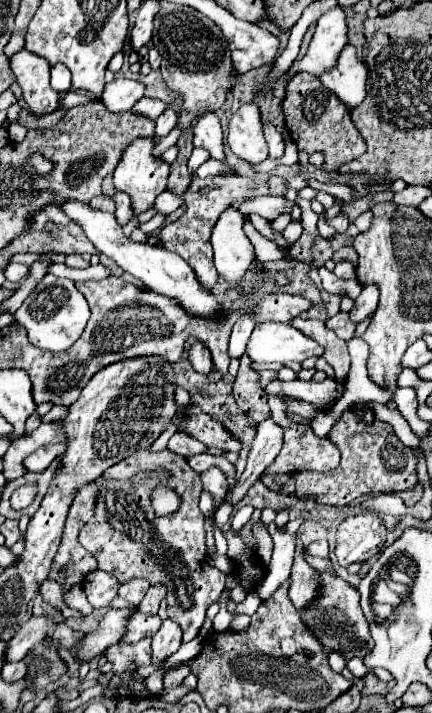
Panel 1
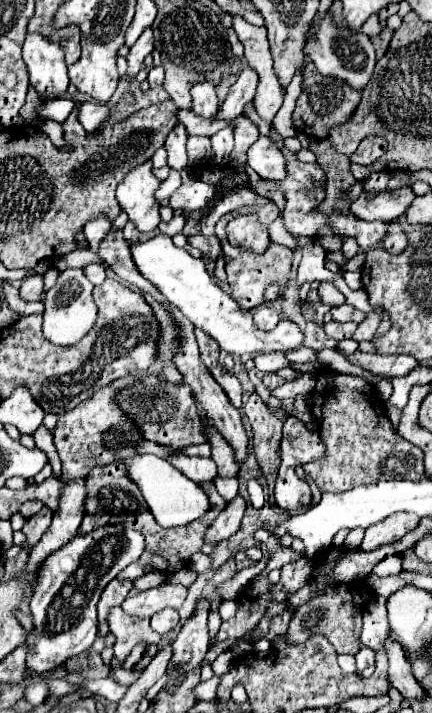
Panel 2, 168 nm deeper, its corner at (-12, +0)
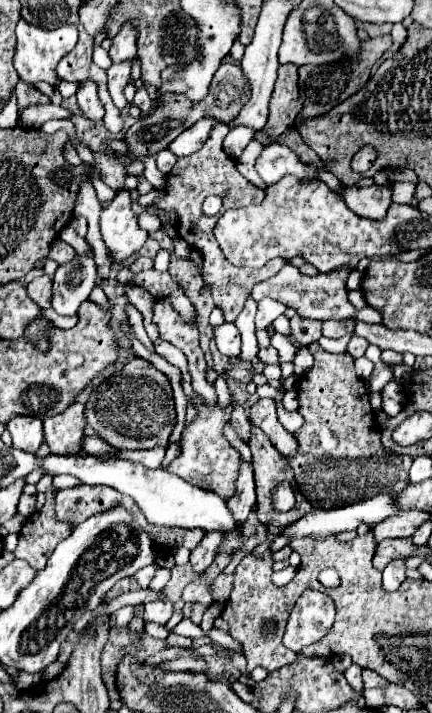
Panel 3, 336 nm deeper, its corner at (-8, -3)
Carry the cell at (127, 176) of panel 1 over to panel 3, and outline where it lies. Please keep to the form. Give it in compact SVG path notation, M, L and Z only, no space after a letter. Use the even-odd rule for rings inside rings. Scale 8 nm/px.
M120 190L110 206L102 210L100 230L106 248L116 260L124 260L144 246L148 232L138 226L138 216L132 210L130 190Z

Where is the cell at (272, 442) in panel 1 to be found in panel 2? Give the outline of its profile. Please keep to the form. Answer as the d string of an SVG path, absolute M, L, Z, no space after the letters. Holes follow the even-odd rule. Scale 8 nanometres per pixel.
M238 495L234 501L230 501L220 515L212 521L212 525L208 527L208 531L204 533L204 543L206 545L218 545L220 541L230 539L238 529L240 529L240 519L244 515L244 501Z

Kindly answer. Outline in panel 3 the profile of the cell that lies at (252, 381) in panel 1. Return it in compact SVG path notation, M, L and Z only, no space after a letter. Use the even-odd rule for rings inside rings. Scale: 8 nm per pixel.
M252 424L250 436L252 436L252 438L250 438L248 446L250 446L250 450L252 450L252 464L254 464L254 480L256 480L256 494L258 494L258 520L264 522L264 524L268 524L268 534L270 534L270 536L264 540L264 544L260 544L260 546L252 552L256 558L262 558L262 556L266 556L266 554L272 554L272 552L268 550L268 542L274 538L272 534L276 534L276 530L280 530L280 526L284 526L284 524L288 524L288 522L296 522L296 518L300 518L302 514L306 514L306 512L312 508L312 504L310 504L300 492L296 492L296 506L294 506L290 512L280 514L280 512L276 512L276 510L270 506L270 490L272 490L272 486L276 486L276 484L282 482L282 480L288 480L288 482L292 484L292 488L296 486L296 482L294 482L294 470L292 470L288 458L282 456L282 454L272 446L272 442L268 440L268 436L266 436L258 426Z

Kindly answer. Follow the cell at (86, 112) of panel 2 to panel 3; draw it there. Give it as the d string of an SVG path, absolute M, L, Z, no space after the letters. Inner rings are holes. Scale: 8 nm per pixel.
M44 104L44 106L30 106L26 108L20 118L18 118L18 124L24 126L24 128L40 128L42 122L46 120L52 120L52 118L58 118L58 120L70 120L72 118L72 112L64 106L54 106L54 104Z

